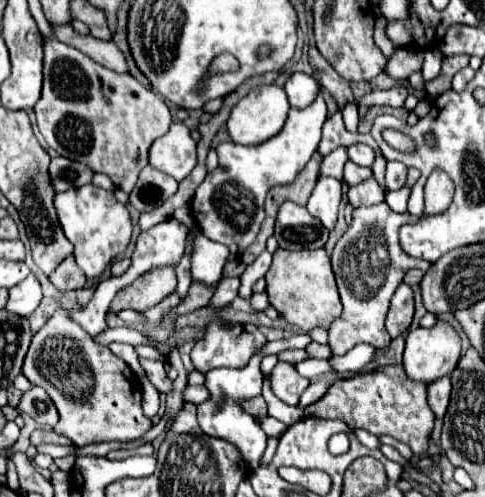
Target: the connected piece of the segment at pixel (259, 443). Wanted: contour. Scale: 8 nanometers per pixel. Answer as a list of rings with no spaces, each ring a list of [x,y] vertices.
[[[299,334],[299,336],[293,336],[289,340],[277,340],[277,342],[267,342],[263,346],[263,350],[259,354],[255,354],[251,358],[251,362],[245,366],[245,368],[239,368],[239,370],[233,370],[233,368],[221,368],[221,370],[211,370],[209,374],[205,374],[205,384],[207,388],[211,390],[211,400],[207,400],[205,404],[199,404],[197,406],[197,418],[199,418],[199,424],[201,424],[201,430],[207,434],[207,436],[215,436],[215,438],[221,438],[233,446],[237,446],[239,454],[243,456],[243,460],[249,464],[249,468],[259,468],[261,466],[261,456],[265,452],[265,432],[261,430],[261,426],[255,422],[253,416],[249,416],[247,412],[243,412],[239,408],[239,402],[243,398],[255,398],[255,396],[261,396],[261,388],[263,388],[263,374],[259,370],[259,362],[263,356],[269,356],[269,354],[279,354],[281,350],[287,350],[287,348],[305,348],[307,344],[311,342],[311,338],[307,334]]]

